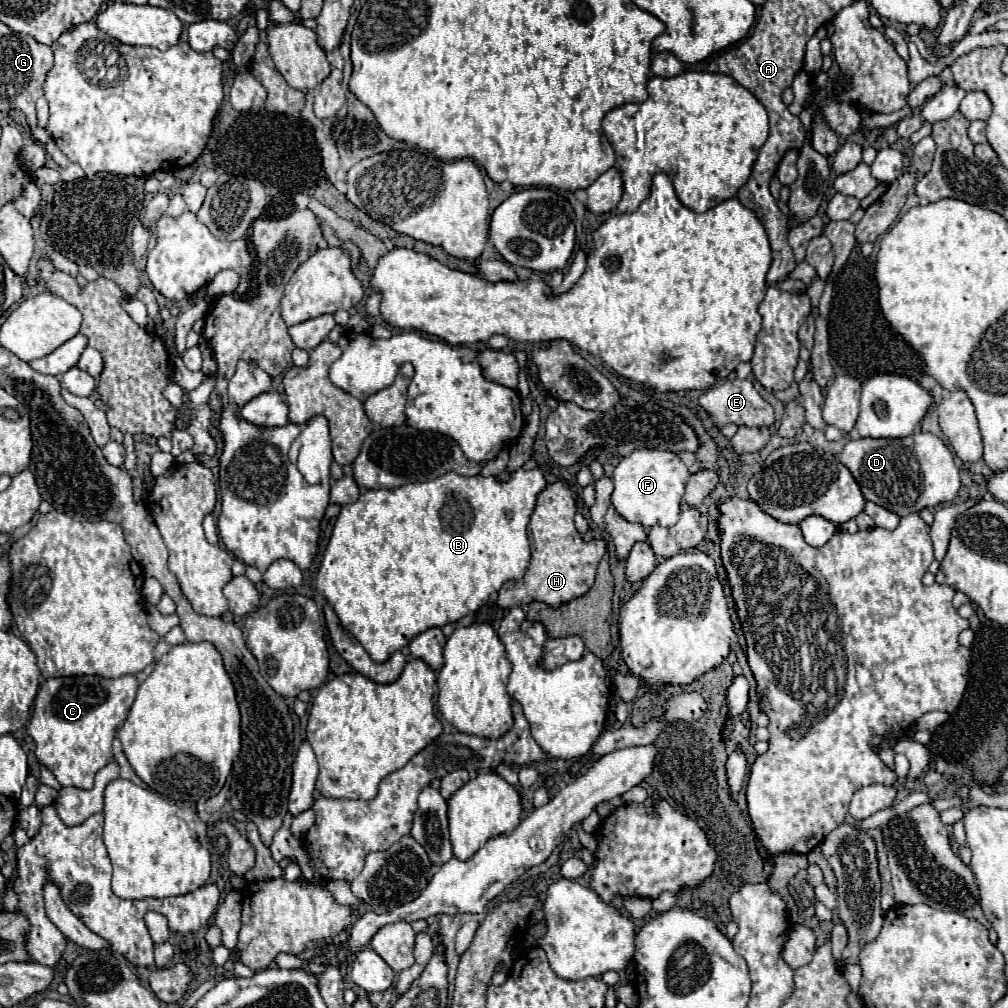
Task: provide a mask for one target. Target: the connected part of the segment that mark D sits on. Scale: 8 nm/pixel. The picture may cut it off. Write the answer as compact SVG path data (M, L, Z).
M915 431L903 439L849 441L841 451L839 461L851 471L867 501L873 501L899 517L951 501L961 487L951 449L937 435L927 431Z

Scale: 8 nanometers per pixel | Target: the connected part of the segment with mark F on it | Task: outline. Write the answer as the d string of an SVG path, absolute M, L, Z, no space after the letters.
M635 449L631 455L623 457L613 471L613 507L621 517L643 527L653 525L675 525L679 519L679 503L689 479L687 465L671 451L661 449Z

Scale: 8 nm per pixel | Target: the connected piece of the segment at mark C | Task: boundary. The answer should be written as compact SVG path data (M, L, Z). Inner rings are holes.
M97 675L45 679L35 697L33 717L27 725L27 733L35 741L39 765L45 765L63 787L91 789L95 773L113 761L111 743L115 731L125 723L137 687L139 679L135 675L117 679Z

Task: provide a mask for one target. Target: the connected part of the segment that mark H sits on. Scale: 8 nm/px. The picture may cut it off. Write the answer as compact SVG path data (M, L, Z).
M563 481L549 483L539 495L530 517L528 534L531 542L531 560L523 579L505 583L499 591L499 607L511 609L531 601L545 601L551 607L559 607L571 599L585 595L593 581L595 569L605 555L605 541L585 543L575 529L573 517L577 513L575 499Z

